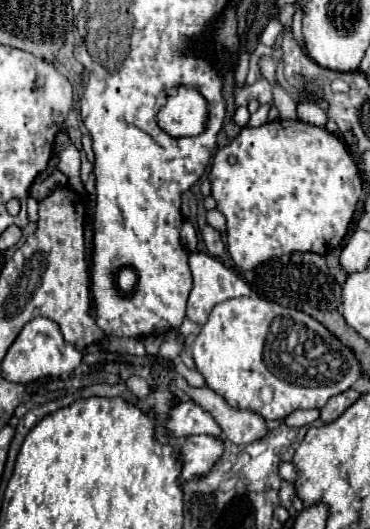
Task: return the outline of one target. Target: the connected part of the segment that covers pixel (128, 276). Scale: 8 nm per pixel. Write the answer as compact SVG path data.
M123 267L119 273L117 273L117 289L121 291L121 293L131 293L133 291L133 287L135 287L135 283L137 283L137 275L135 275L135 271L131 269L131 267Z

